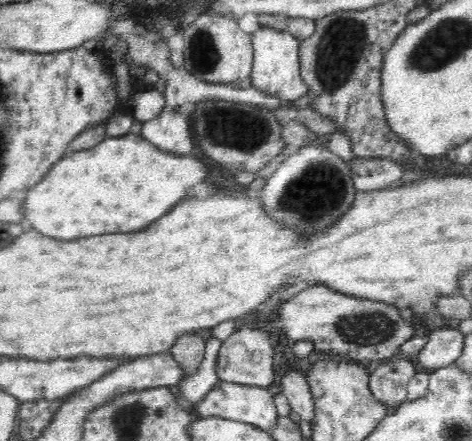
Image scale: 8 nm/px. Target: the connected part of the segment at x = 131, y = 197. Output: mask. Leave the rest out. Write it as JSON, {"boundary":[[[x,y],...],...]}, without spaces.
{"boundary":[[[130,133],[117,138],[106,137],[93,148],[68,153],[54,164],[55,168],[51,168],[53,172],[50,170],[49,176],[44,176],[45,180],[41,179],[41,184],[26,191],[21,224],[59,240],[141,230],[171,210],[181,198],[185,198],[187,188],[193,186],[195,190],[195,184],[203,184],[207,178],[199,160],[179,154],[165,152],[139,135]]]}

